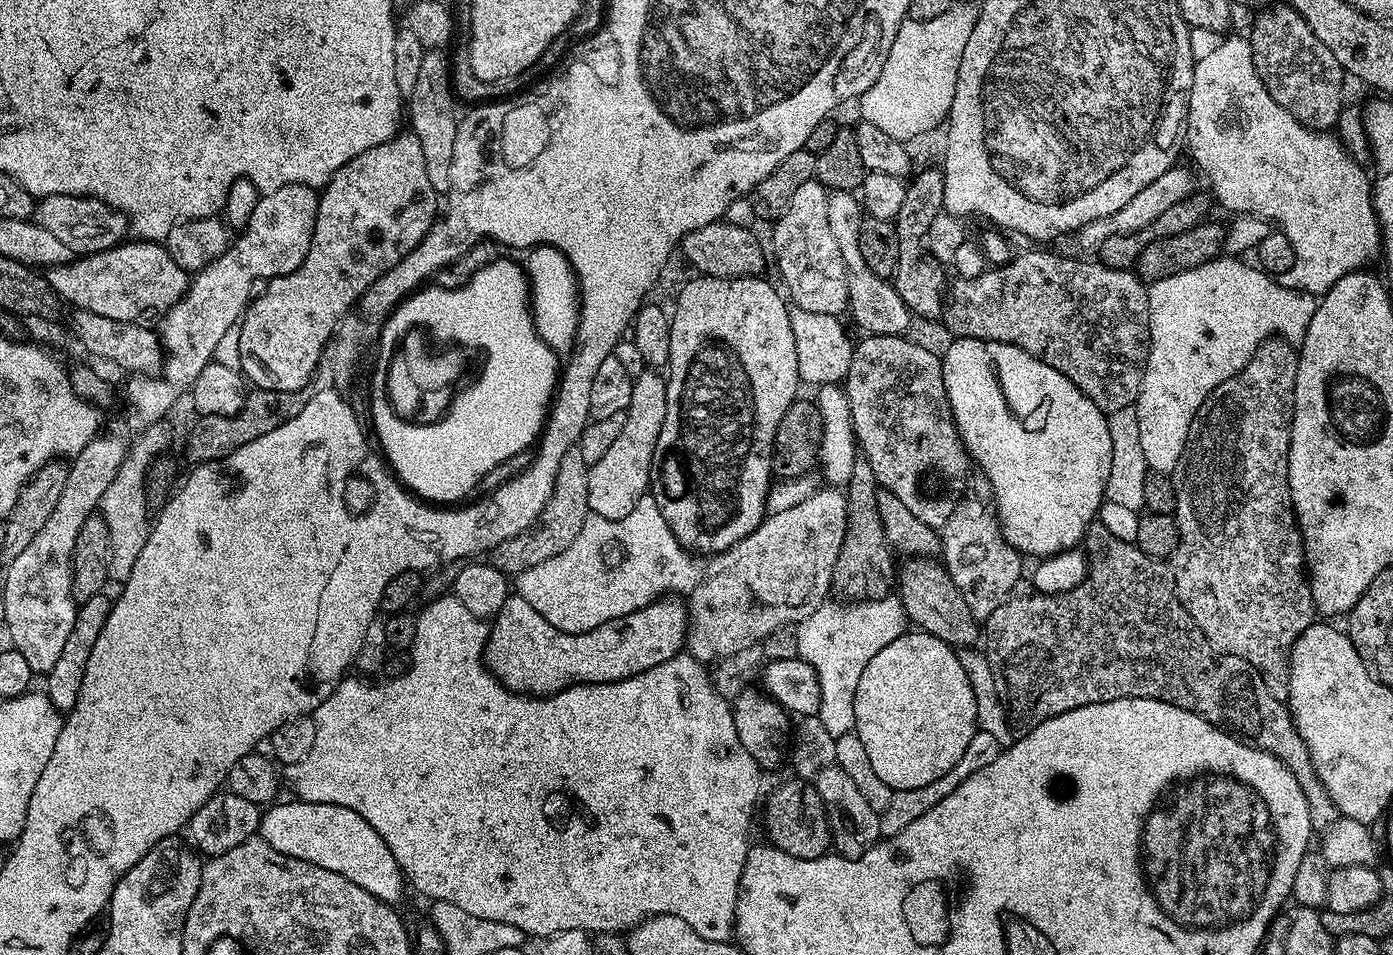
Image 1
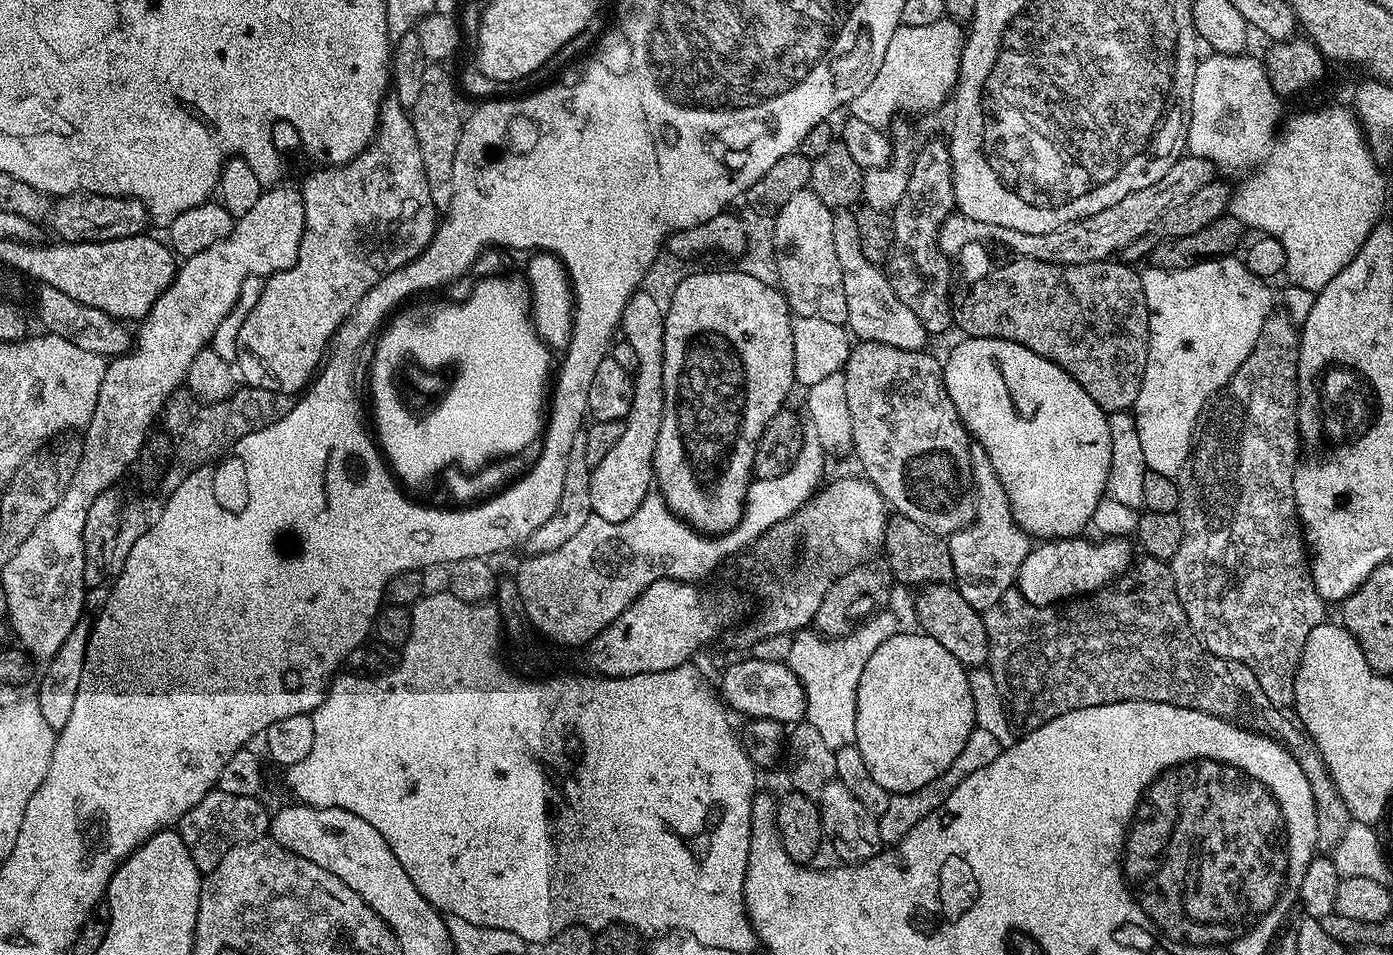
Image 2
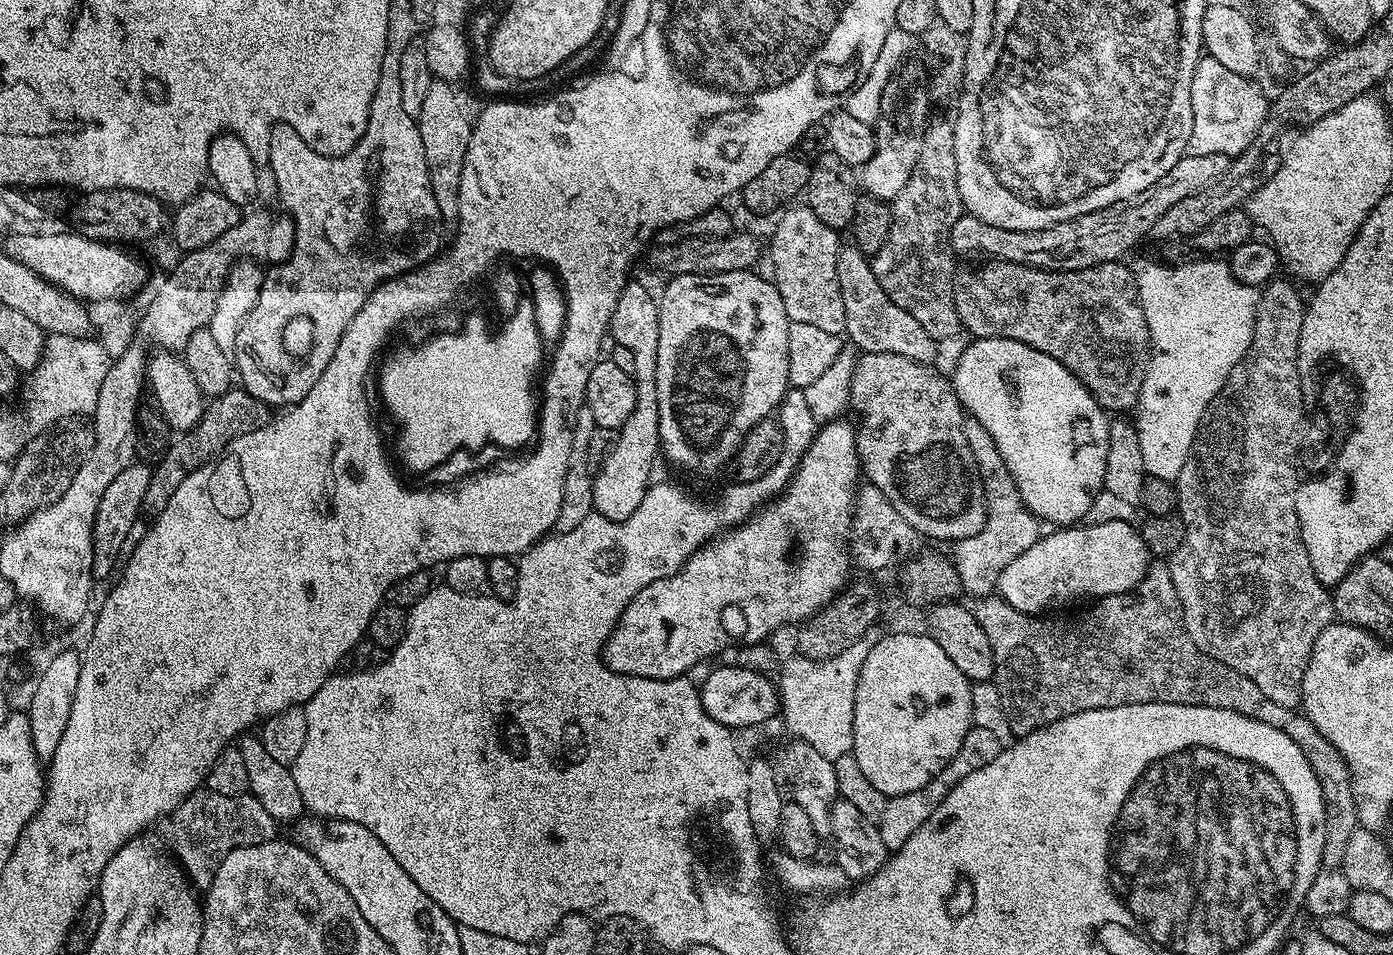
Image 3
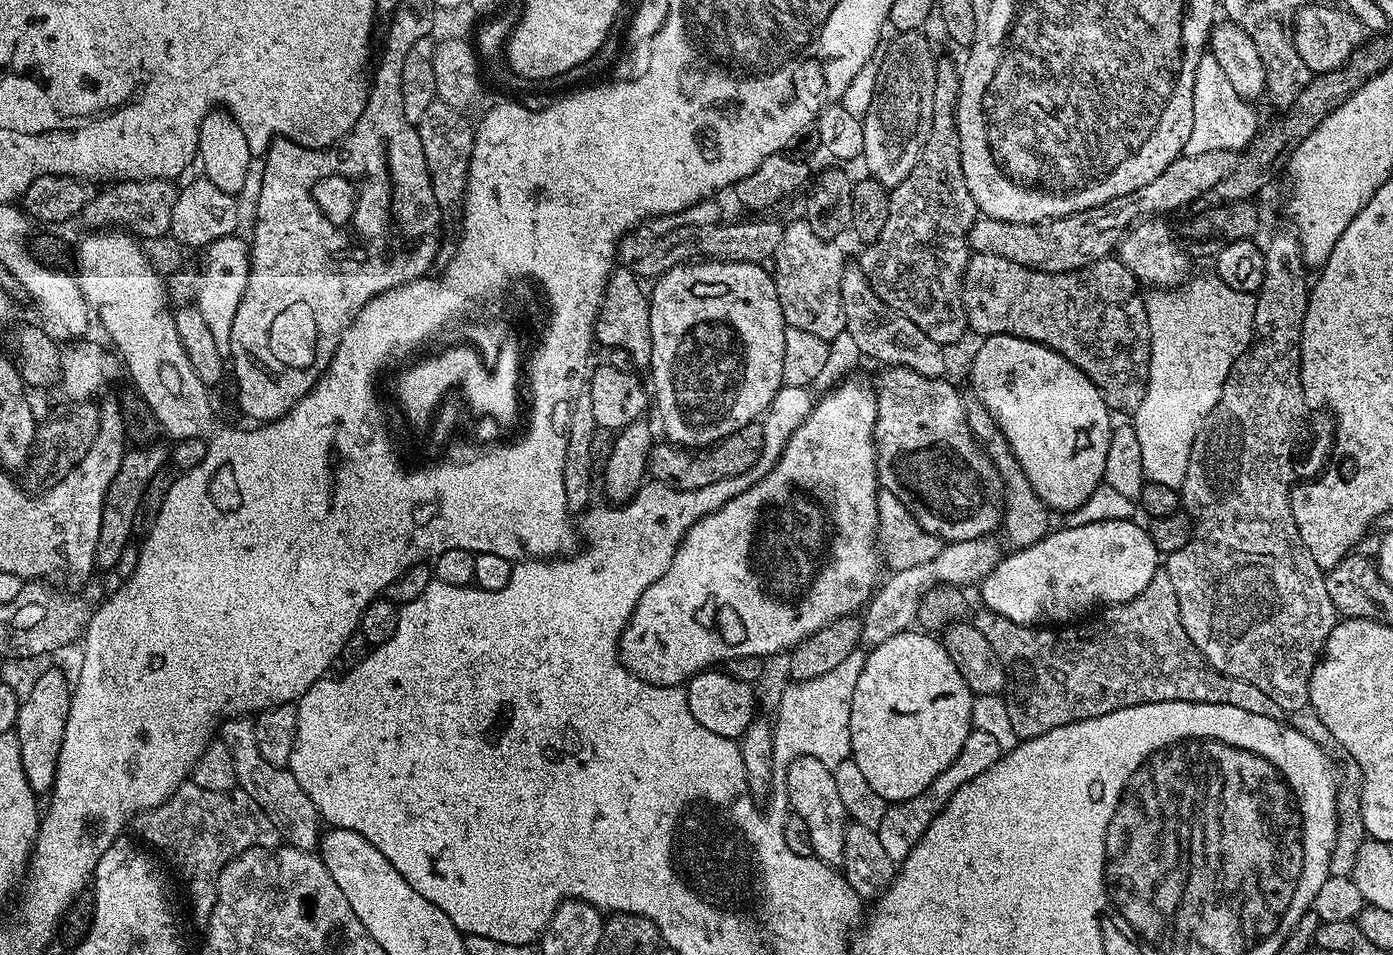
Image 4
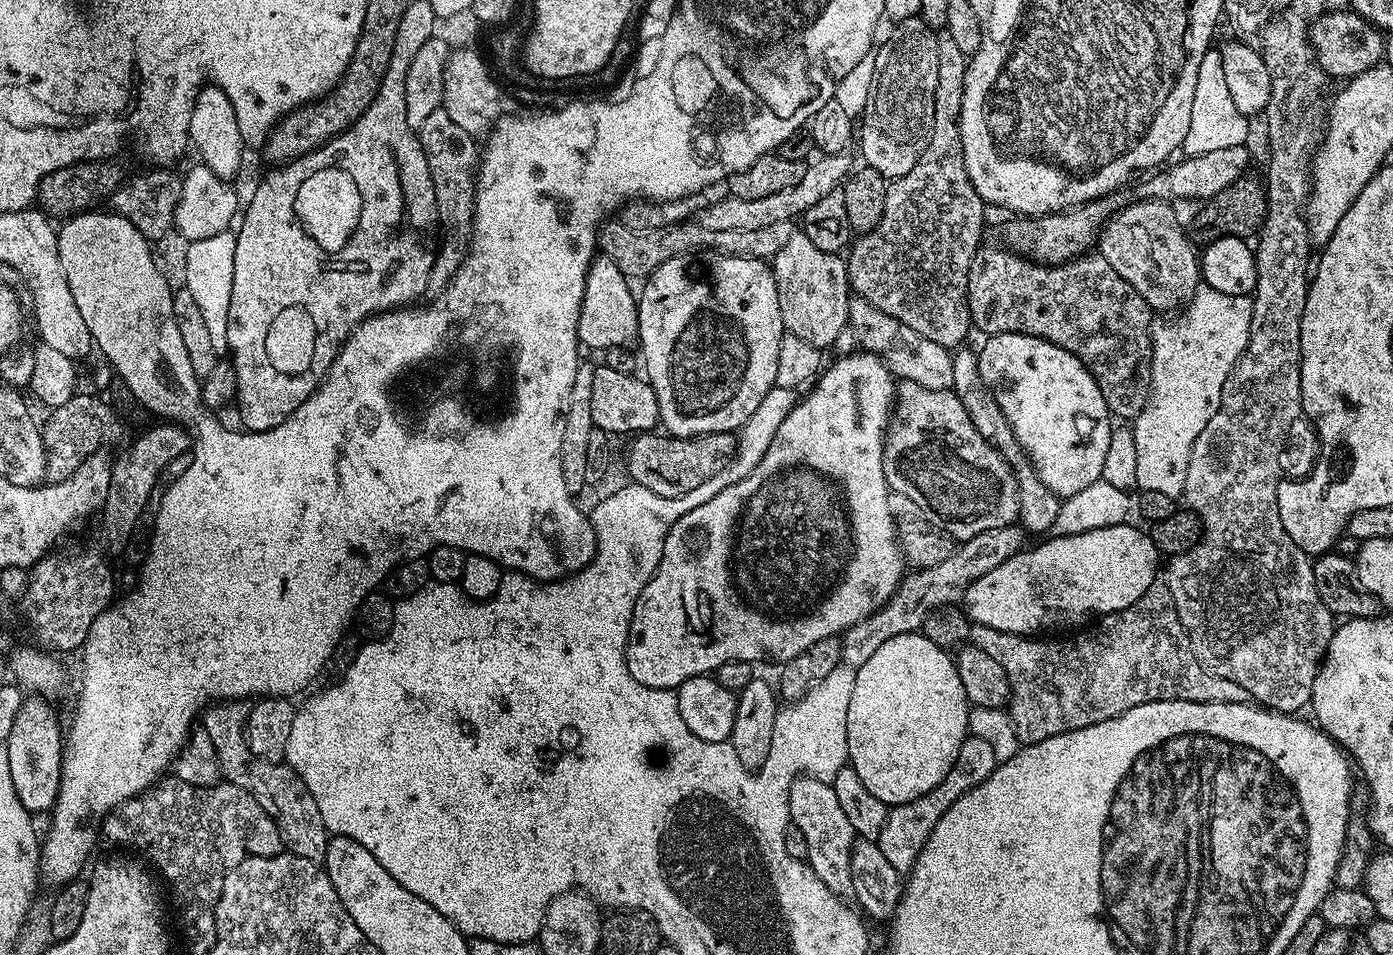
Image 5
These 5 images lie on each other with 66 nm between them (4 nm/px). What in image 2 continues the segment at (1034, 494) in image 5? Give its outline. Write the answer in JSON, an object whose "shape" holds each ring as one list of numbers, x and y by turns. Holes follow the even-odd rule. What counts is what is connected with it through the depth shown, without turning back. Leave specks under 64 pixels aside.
{"shape":[[975,442,970,443,970,470,977,505,983,511,985,508,988,513,985,514,984,521,982,516,975,526,952,533,947,543,953,562,954,587,962,594,962,598,966,598,966,602,970,602,970,606,987,610,1002,600,1015,585,1022,562,1028,557,1034,544,1028,533,1023,532,1012,517,1008,495,1004,493,998,470,994,470,994,462,990,462,990,454,986,454,984,447]]}

